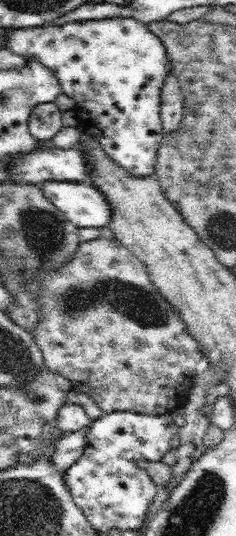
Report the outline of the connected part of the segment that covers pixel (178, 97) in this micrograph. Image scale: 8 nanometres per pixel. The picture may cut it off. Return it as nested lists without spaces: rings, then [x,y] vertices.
[[[169,70],[163,86],[161,86],[160,117],[166,134],[177,132],[183,120],[184,94],[178,78]]]

